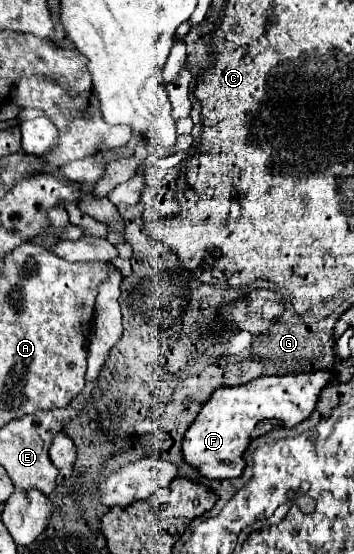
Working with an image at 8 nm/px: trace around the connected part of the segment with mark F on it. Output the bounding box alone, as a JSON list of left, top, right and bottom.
[182,372,334,478]

